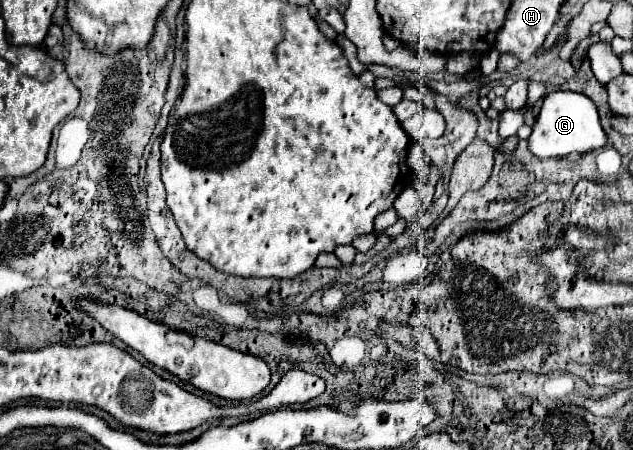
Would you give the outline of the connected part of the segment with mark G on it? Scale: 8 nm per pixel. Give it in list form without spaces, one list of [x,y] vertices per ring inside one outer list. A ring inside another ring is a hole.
[[[553,91],[543,99],[537,123],[529,137],[529,149],[537,159],[565,157],[569,153],[587,153],[605,147],[607,133],[601,127],[597,105],[583,93],[575,91]]]

